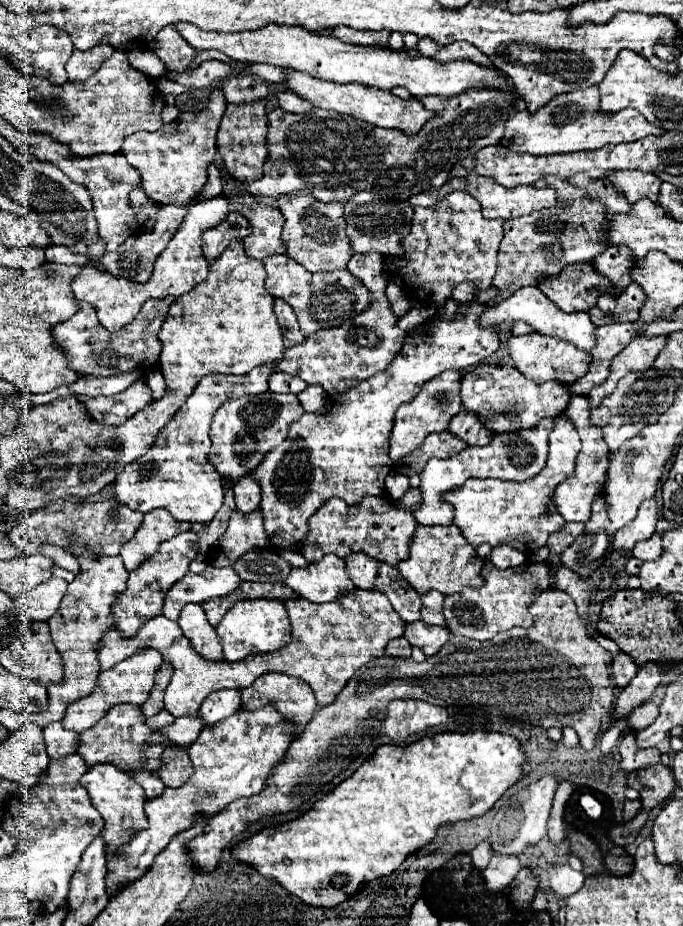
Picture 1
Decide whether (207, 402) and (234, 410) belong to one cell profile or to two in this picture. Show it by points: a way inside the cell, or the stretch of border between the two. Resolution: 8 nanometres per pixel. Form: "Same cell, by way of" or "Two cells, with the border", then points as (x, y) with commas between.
Two cells, with the border (223, 478), (207, 458), (211, 449), (210, 429), (214, 413), (226, 401), (245, 396), (259, 395), (269, 390)

